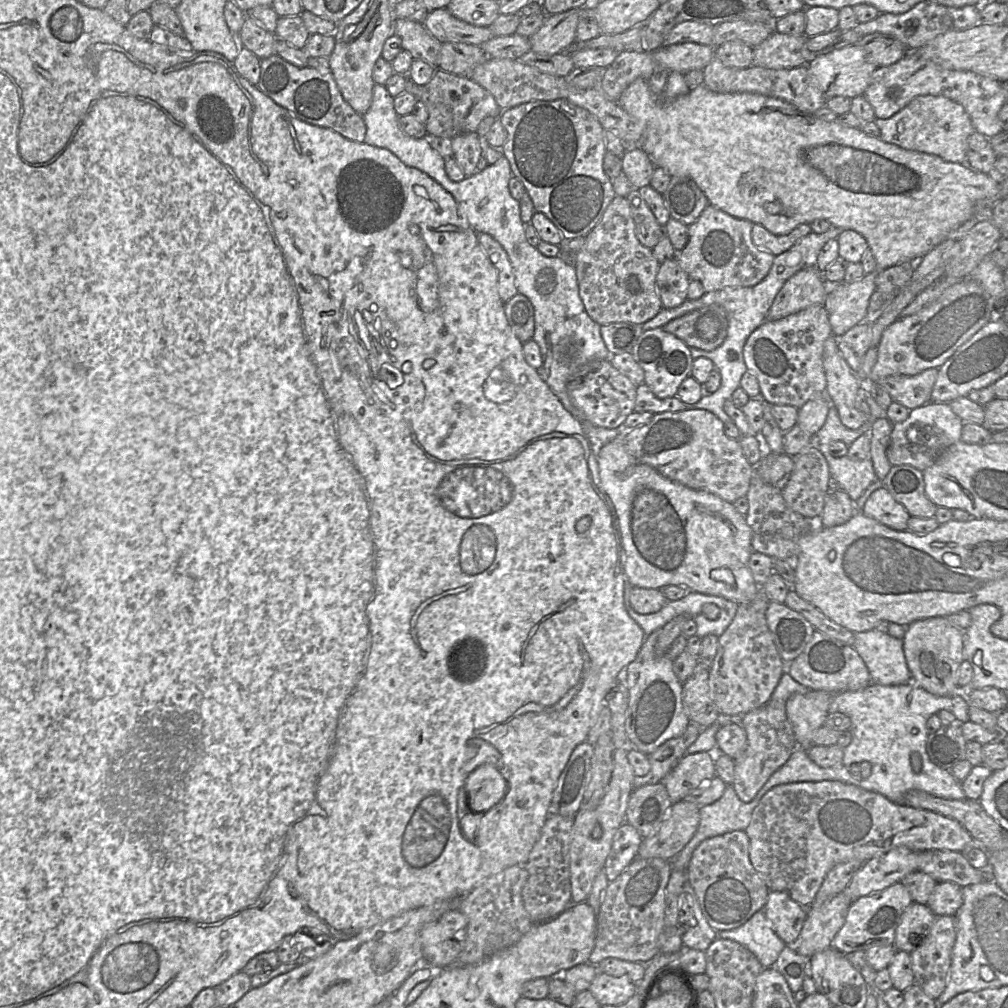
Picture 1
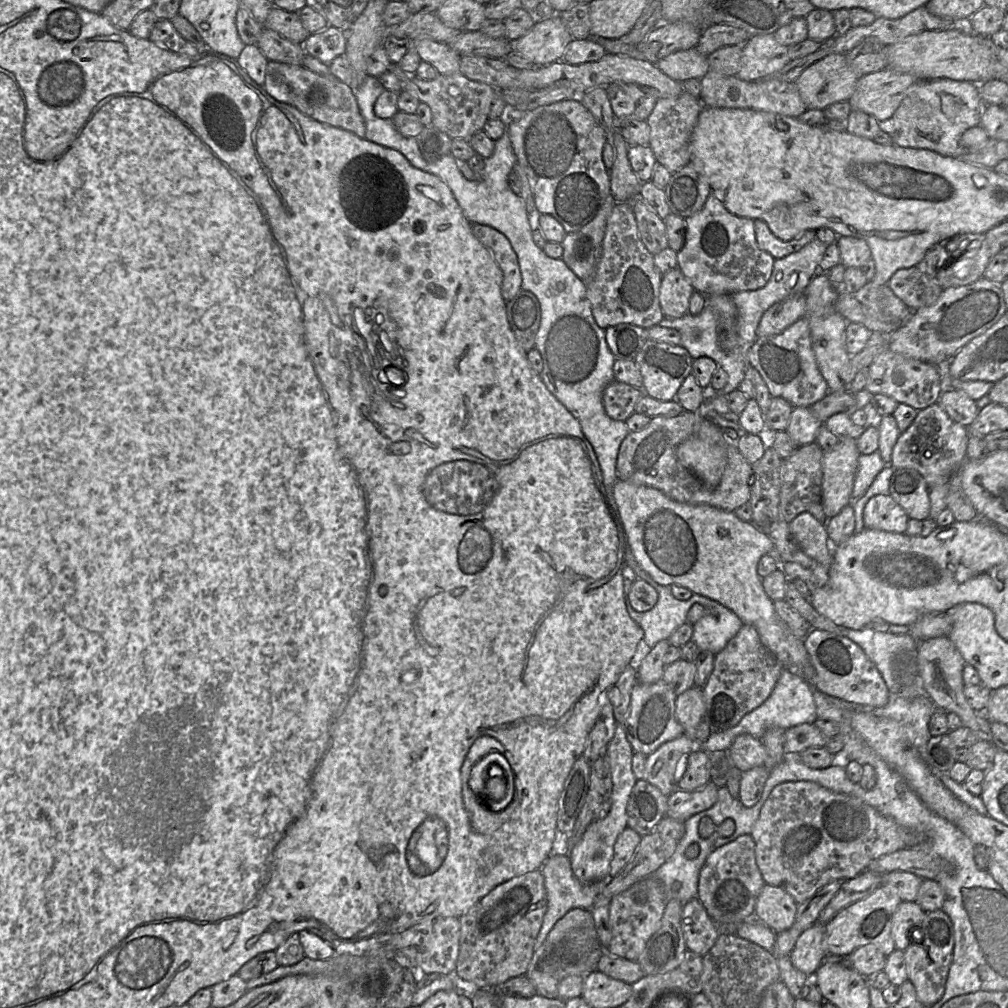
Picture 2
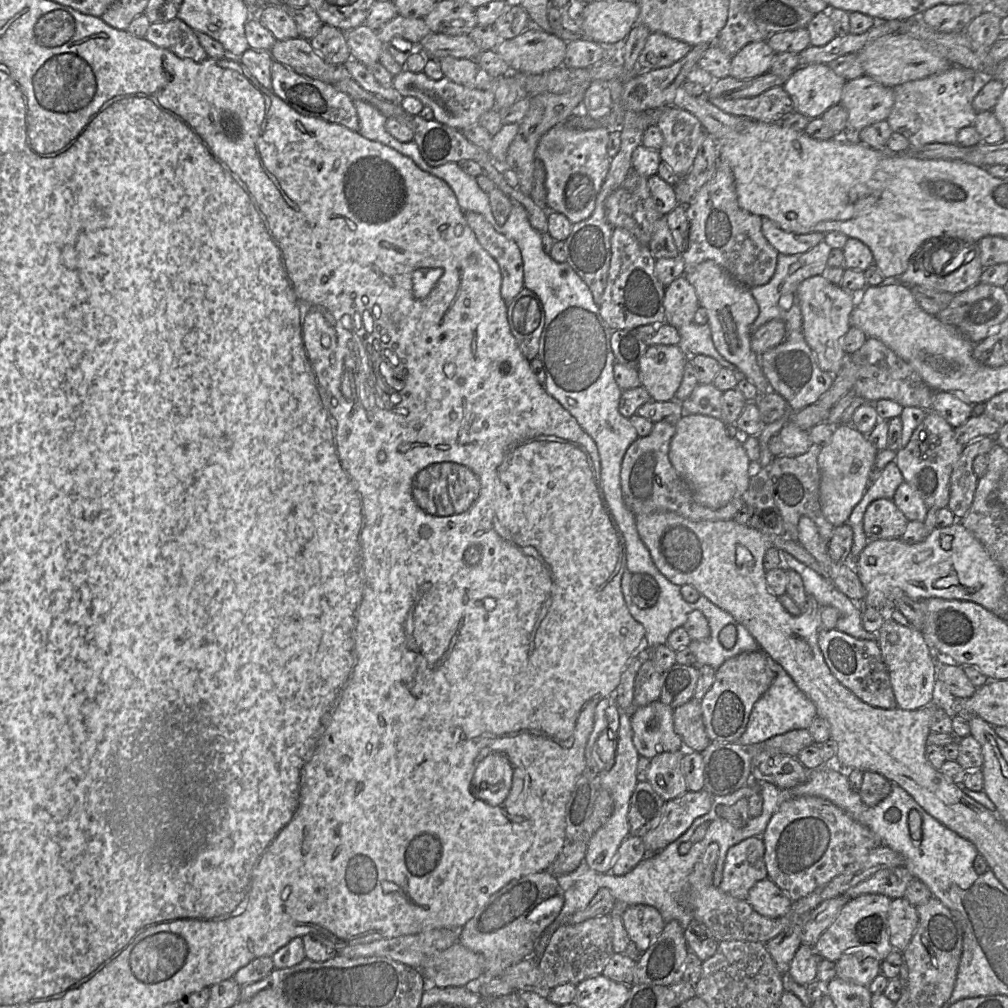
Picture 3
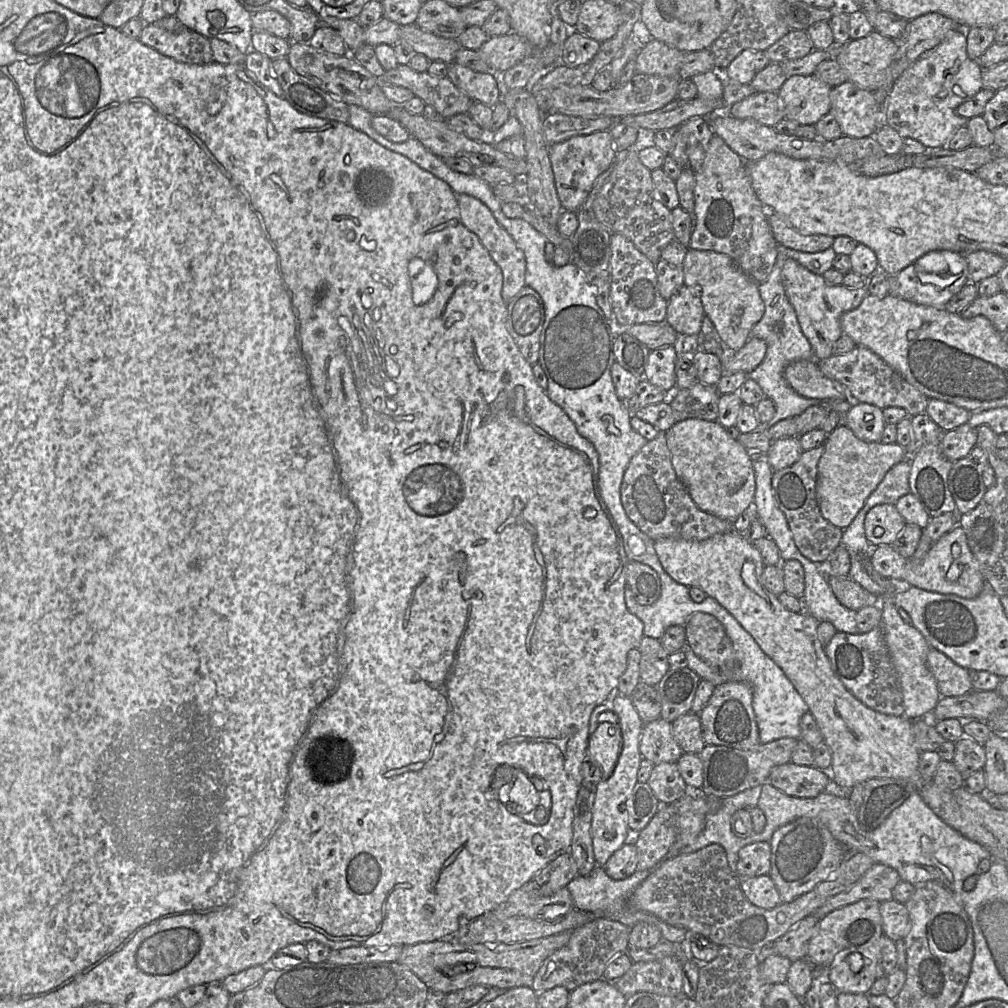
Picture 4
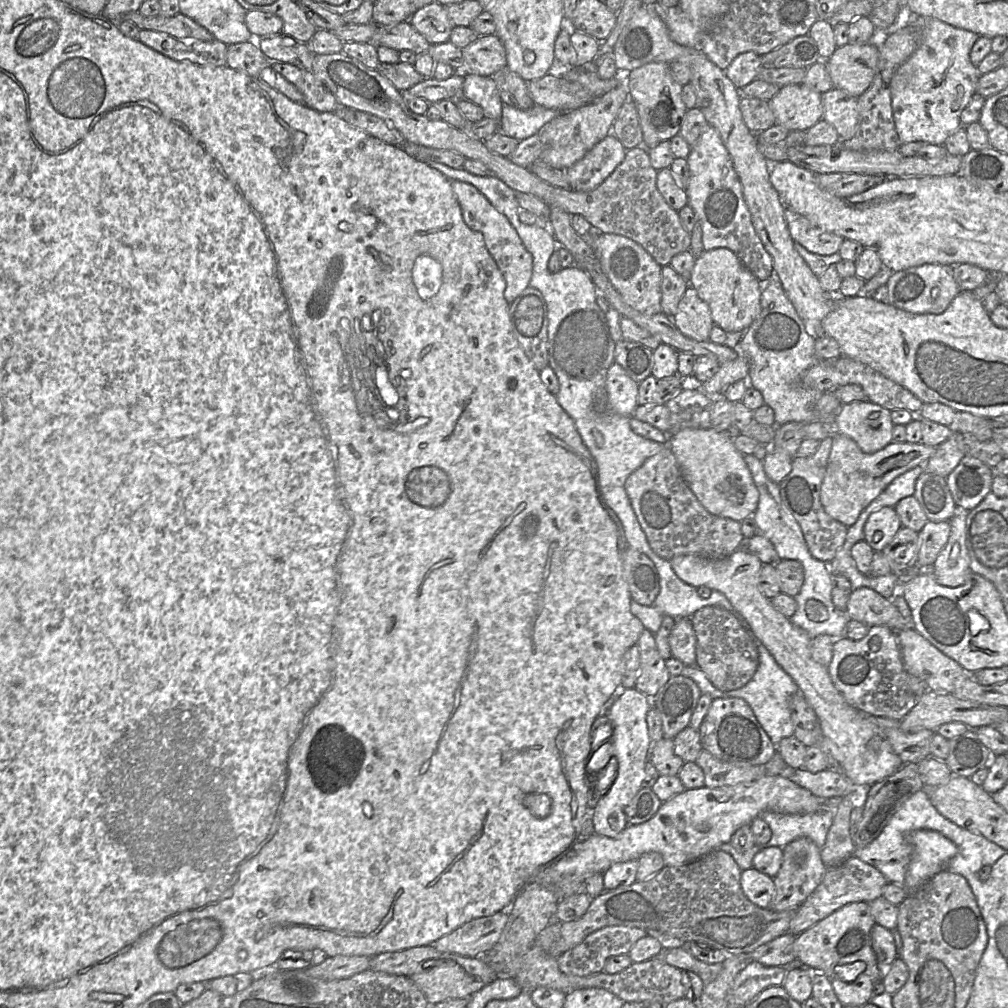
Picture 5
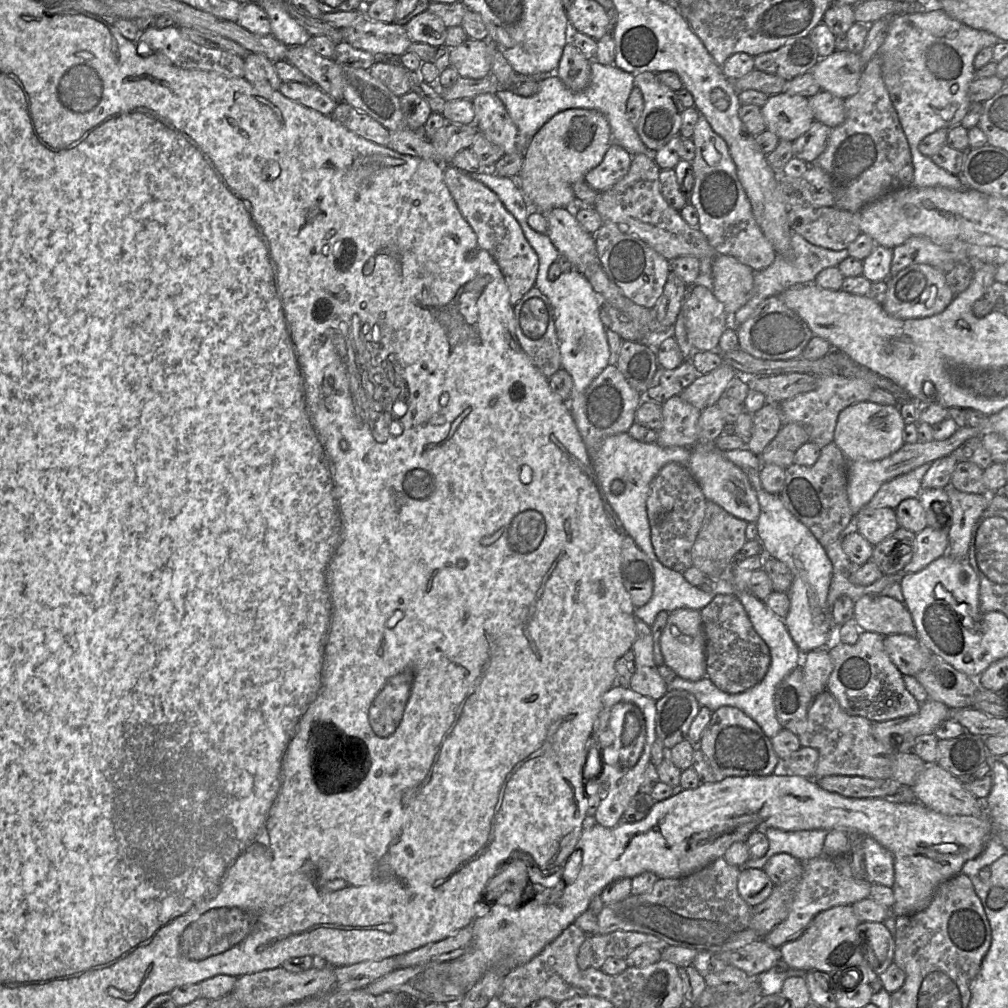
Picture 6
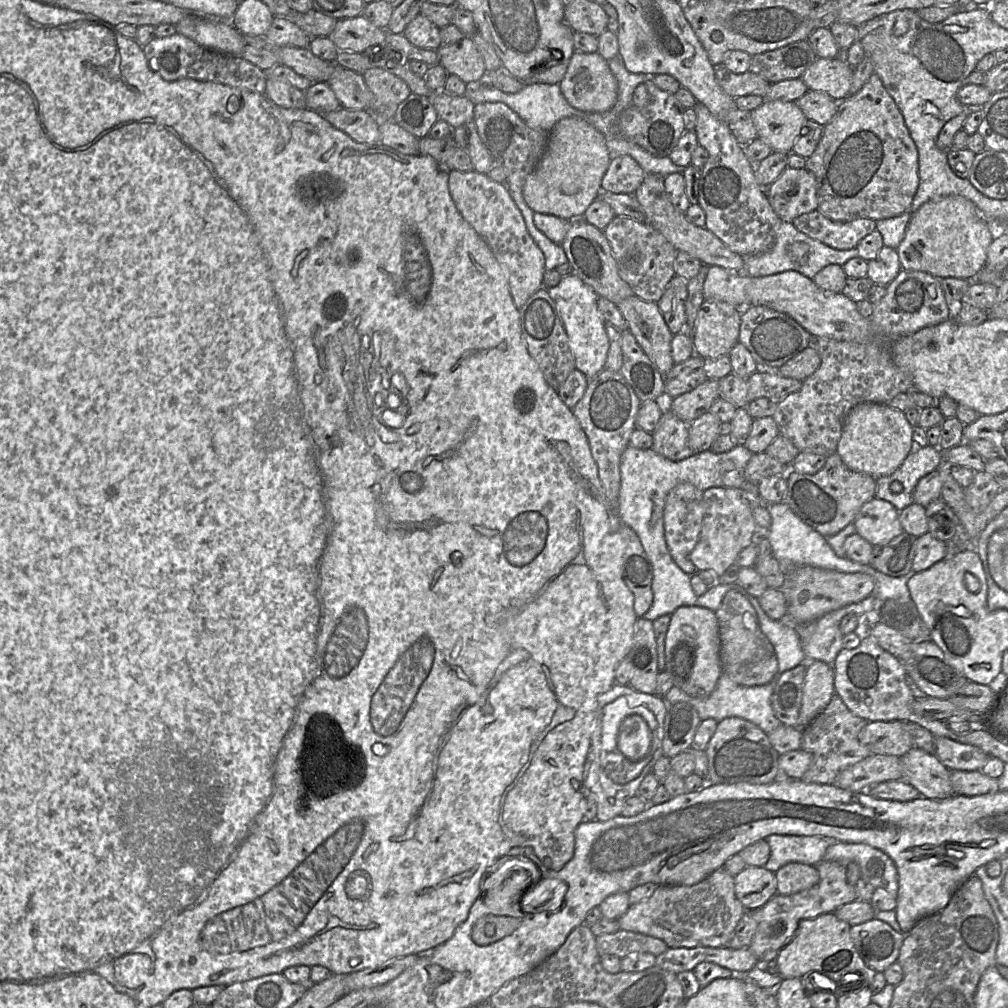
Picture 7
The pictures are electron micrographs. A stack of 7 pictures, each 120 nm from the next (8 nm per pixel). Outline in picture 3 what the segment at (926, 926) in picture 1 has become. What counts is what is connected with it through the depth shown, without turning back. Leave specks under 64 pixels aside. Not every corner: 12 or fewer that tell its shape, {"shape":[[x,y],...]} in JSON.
{"shape":[[891,899],[889,941],[903,952],[919,924],[916,907]]}

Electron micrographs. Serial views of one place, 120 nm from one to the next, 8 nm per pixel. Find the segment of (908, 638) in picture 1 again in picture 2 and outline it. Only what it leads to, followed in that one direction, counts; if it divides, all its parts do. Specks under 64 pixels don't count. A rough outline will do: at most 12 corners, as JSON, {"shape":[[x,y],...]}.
{"shape":[[948,636],[919,641],[925,695],[987,739],[966,701],[966,664]]}

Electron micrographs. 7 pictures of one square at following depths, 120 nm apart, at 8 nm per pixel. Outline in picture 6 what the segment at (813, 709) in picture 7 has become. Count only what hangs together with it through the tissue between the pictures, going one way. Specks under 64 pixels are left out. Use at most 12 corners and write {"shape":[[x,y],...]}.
{"shape":[[828,648],[804,654],[805,685],[815,698],[833,670]]}

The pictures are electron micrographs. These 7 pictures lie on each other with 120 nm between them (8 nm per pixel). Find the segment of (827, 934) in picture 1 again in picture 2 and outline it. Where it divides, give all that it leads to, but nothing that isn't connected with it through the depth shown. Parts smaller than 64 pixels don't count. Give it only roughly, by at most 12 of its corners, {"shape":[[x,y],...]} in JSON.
{"shape":[[825,925],[798,937],[789,958],[806,975],[822,964]]}

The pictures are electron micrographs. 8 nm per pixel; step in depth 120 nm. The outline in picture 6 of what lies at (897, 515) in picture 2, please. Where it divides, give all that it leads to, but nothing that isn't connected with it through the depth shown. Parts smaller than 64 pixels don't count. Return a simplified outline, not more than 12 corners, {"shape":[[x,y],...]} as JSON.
{"shape":[[863,507],[855,516],[872,546],[900,527],[893,508]]}

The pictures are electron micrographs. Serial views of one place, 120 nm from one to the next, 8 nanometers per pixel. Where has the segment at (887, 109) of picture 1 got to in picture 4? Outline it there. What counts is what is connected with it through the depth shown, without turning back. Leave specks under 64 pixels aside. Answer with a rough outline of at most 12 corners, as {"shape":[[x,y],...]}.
{"shape":[[846,81],[830,91],[843,135],[883,124],[874,92]]}

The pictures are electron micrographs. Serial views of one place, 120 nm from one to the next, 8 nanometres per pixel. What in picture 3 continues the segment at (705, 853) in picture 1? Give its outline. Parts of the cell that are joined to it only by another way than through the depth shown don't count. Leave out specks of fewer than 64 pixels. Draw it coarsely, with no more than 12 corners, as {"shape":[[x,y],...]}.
{"shape":[[761,836],[731,846],[720,890],[746,900],[768,876]]}

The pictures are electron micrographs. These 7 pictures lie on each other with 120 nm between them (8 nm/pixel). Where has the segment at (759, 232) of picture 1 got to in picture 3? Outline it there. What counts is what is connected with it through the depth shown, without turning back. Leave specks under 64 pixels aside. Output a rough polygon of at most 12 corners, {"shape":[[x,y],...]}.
{"shape":[[761,218],[764,237],[780,254],[802,254],[826,233],[794,234]]}

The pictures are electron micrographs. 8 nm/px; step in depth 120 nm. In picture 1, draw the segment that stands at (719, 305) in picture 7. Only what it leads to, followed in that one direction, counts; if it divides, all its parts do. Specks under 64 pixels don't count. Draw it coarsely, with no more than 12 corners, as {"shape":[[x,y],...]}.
{"shape":[[676,258],[661,263],[656,289],[662,306],[685,302],[690,281]]}

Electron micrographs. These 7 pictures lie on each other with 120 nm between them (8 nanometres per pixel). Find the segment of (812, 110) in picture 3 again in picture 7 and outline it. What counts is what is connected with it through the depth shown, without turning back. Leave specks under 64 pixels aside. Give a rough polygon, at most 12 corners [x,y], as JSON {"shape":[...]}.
{"shape":[[796,102],[751,111],[758,138],[789,155],[807,118]]}

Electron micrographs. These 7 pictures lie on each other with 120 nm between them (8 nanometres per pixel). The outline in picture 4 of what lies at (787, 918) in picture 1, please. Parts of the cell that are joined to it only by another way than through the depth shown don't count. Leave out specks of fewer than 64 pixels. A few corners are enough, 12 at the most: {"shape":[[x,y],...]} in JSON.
{"shape":[[769,874],[741,878],[746,898],[773,909],[780,895]]}

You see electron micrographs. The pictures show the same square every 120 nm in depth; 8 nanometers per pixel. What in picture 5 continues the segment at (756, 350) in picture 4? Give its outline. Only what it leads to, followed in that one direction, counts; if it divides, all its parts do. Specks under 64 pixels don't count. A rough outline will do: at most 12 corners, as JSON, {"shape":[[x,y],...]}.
{"shape":[[740,354],[721,364],[698,386],[717,397],[729,384],[746,380],[748,361]]}

